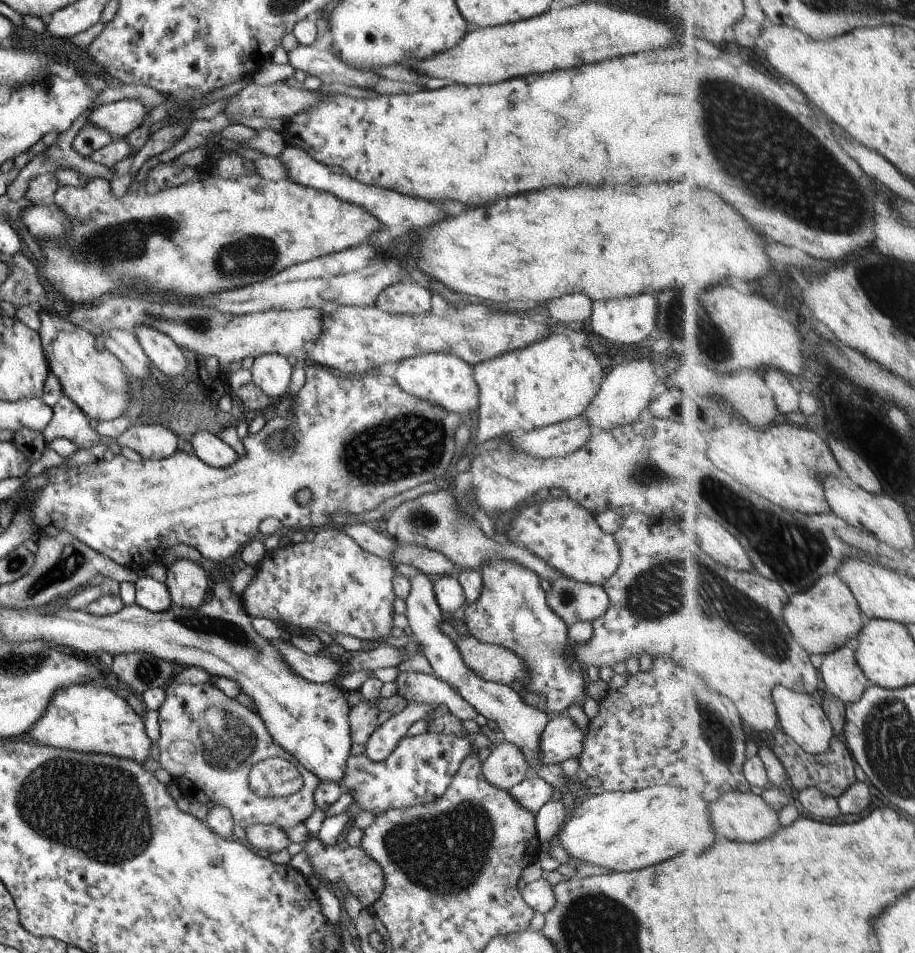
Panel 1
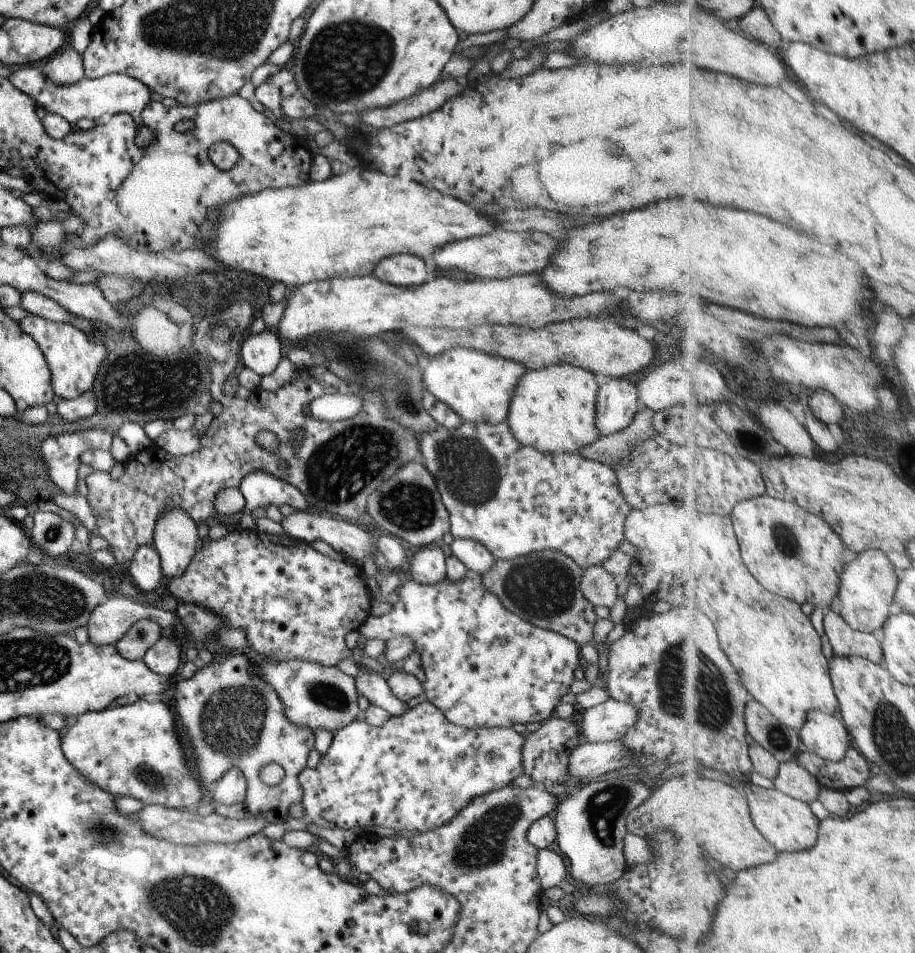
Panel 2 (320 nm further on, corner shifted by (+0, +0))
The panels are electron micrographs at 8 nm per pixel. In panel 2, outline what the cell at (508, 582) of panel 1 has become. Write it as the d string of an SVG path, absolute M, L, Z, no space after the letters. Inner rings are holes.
M461 421L461 426L457 426L457 430L445 430L443 426L437 425L433 432L417 433L417 438L419 438L417 444L419 444L419 452L421 452L421 463L437 484L437 492L448 513L448 533L451 534L453 540L457 540L457 538L475 540L481 546L485 546L485 550L493 556L493 560L513 560L513 558L525 556L529 552L557 550L557 552L563 552L565 556L569 556L577 566L581 566L584 570L601 565L601 562L617 551L617 546L623 542L623 522L625 522L630 508L627 506L627 502L621 498L615 472L608 465L585 460L575 453L551 455L549 452L539 452L531 446L523 446L513 438L505 421L495 425Z

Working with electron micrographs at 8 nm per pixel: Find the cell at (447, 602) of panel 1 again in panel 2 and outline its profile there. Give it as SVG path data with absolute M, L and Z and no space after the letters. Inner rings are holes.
M438 544L419 548L412 555L406 571L411 575L413 582L429 586L441 582L446 577L445 556Z

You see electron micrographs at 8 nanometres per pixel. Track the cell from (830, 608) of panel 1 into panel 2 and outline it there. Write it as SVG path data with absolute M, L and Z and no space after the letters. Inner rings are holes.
M867 550L845 566L841 574L841 586L837 598L840 600L839 614L853 628L863 633L879 634L885 622L890 618L889 606L895 600L897 592L897 574L889 556L881 550Z

